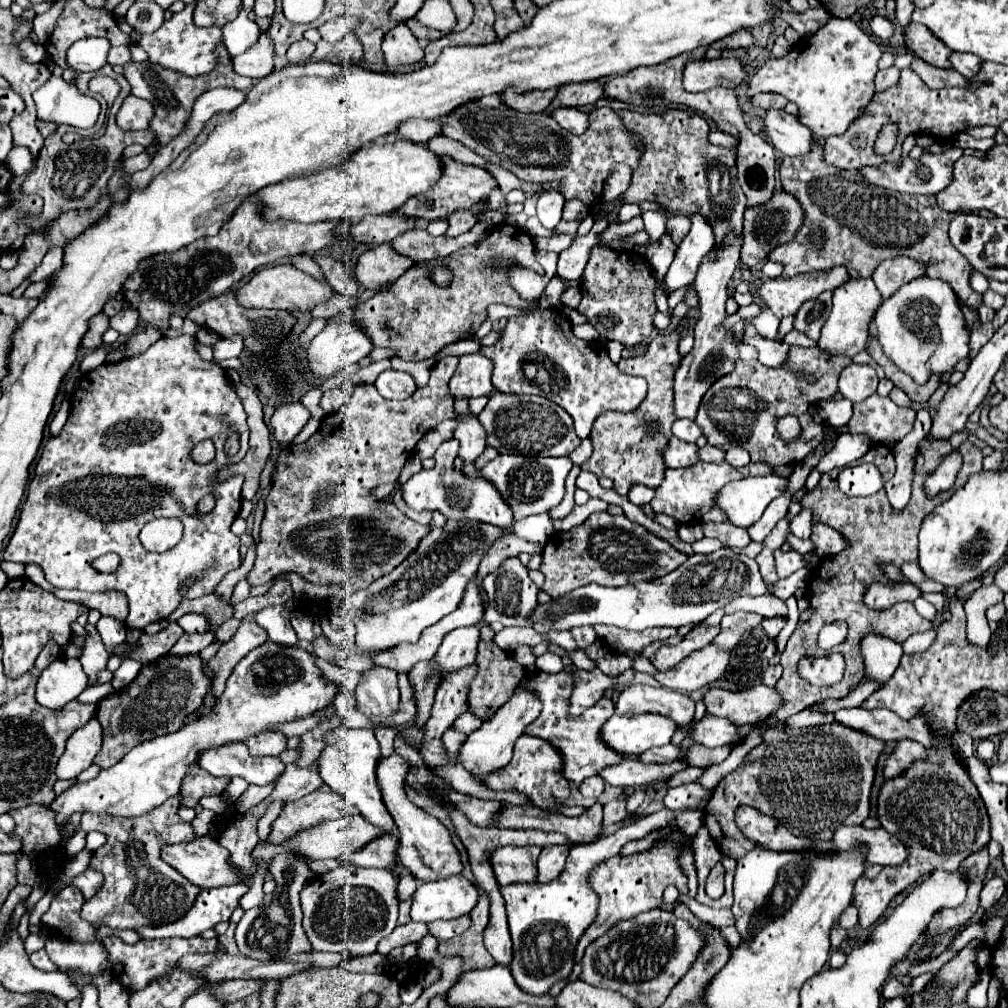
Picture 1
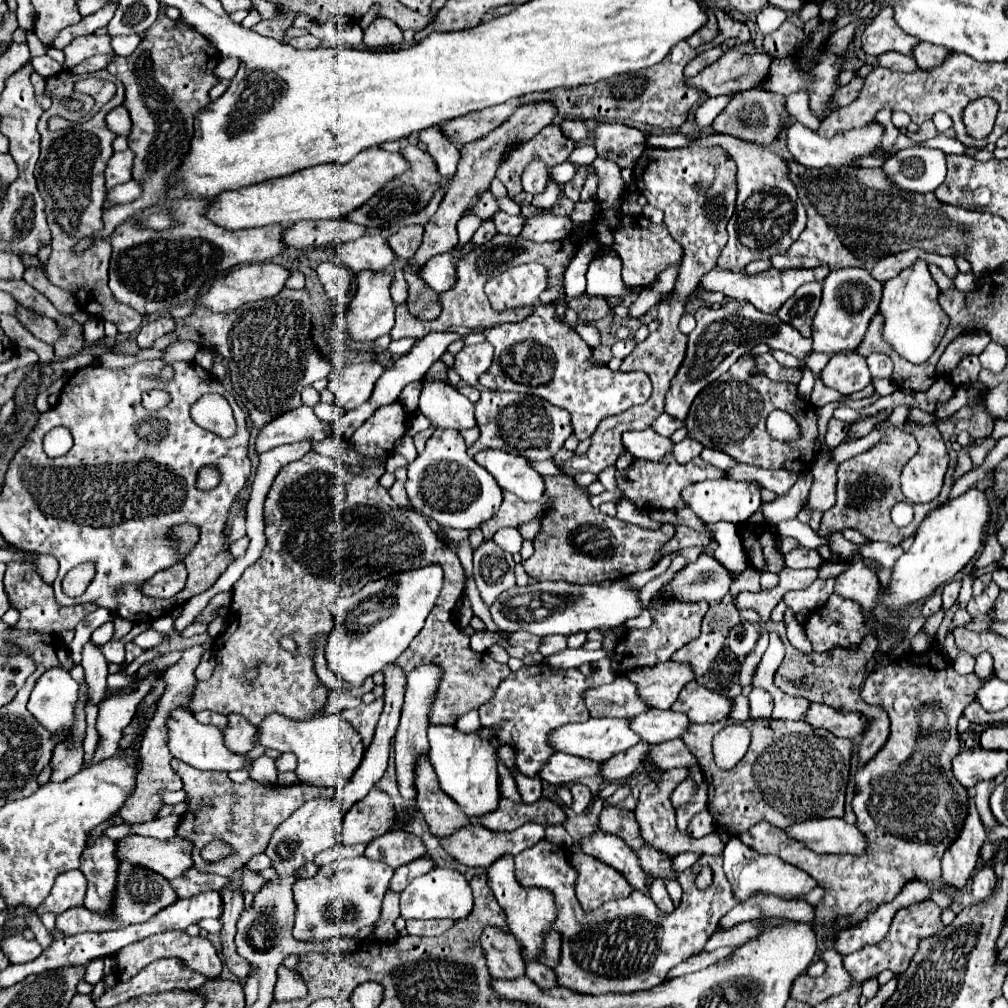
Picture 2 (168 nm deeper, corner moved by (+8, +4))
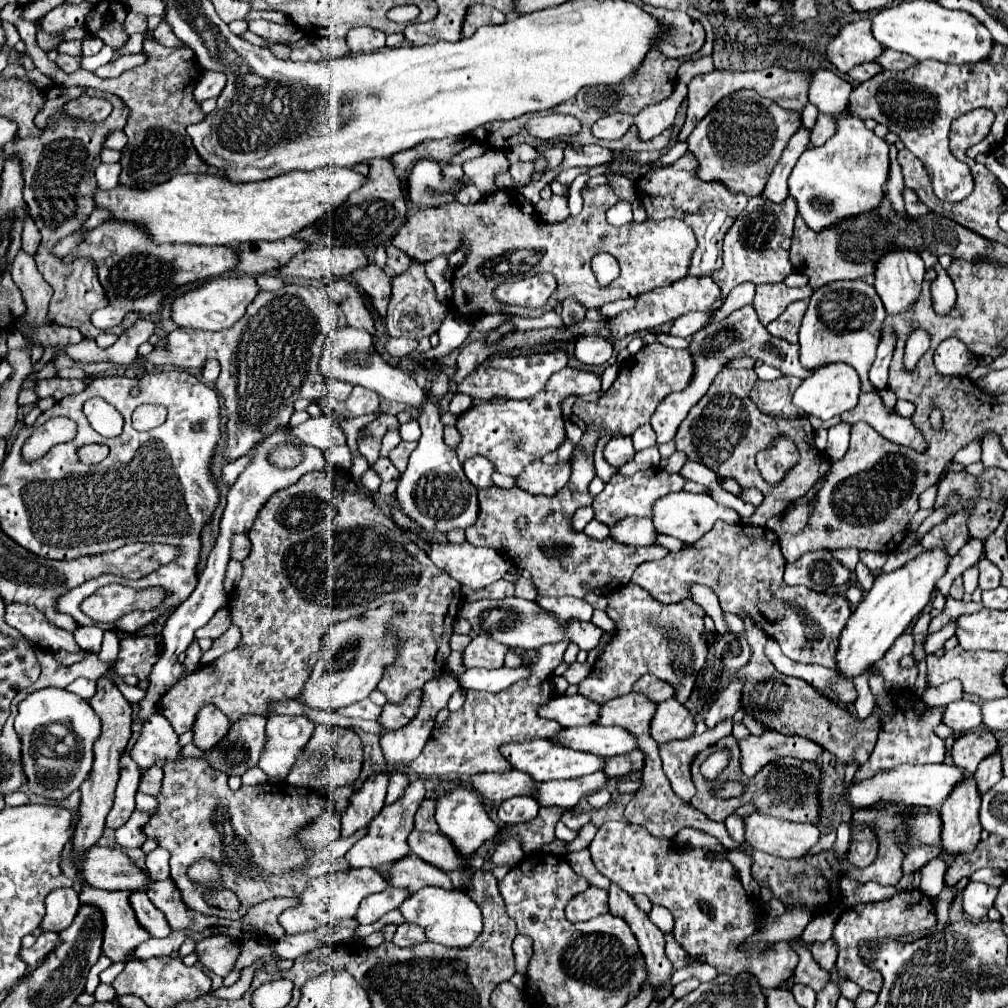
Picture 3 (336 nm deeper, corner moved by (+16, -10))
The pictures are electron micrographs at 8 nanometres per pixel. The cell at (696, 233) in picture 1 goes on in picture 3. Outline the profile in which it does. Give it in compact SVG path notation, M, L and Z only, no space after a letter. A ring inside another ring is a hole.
M588 336L576 342L574 358L586 366L602 366L612 356L612 342L602 336Z

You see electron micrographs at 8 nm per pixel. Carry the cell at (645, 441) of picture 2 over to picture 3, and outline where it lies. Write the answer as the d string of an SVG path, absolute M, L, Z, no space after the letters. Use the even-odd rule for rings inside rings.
M622 436L622 438L612 438L606 448L604 448L604 458L608 464L620 468L626 462L630 462L634 458L634 446L632 446L632 438Z

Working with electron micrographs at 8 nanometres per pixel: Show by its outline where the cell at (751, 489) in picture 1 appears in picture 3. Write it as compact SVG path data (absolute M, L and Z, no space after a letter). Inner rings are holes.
M676 492L676 494L668 494L664 498L658 498L656 506L652 508L652 522L654 522L656 532L674 536L686 544L694 544L696 540L700 540L718 520L734 524L734 522L740 522L740 516L732 508L726 508L726 506L720 506L718 502L714 502L708 494Z

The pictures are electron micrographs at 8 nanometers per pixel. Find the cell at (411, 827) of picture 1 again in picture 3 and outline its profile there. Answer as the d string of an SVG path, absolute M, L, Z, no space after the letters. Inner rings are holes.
M382 890L364 898L364 902L360 902L360 910L356 912L358 924L372 924L380 920L386 912L398 908L404 898L408 898L406 890Z

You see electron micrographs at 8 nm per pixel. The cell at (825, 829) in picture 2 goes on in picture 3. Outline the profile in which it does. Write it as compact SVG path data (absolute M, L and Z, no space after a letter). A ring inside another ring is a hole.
M768 814L744 816L744 842L780 858L804 858L818 842L820 832L812 824L796 824Z

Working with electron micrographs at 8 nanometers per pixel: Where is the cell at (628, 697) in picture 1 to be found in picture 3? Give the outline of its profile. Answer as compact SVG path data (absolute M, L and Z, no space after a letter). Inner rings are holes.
M574 694L574 696L552 696L550 702L540 706L540 718L560 722L560 726L586 726L598 720L600 704Z

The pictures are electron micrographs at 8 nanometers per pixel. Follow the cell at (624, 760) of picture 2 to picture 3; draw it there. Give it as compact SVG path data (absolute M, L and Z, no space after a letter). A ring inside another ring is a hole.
M598 770L596 774L588 774L584 778L574 778L574 780L548 780L542 784L536 784L536 790L532 798L538 802L540 808L574 808L580 798L588 796L590 792L600 790L606 784L606 774Z

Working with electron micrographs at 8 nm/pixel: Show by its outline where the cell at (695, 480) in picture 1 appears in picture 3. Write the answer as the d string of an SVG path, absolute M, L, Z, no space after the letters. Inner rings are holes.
M648 468L642 472L636 472L634 476L622 476L622 474L614 474L606 488L594 498L594 516L596 520L604 522L604 524L612 524L614 520L620 520L624 516L640 516L640 518L650 518L652 516L652 506L660 496L666 496L670 492L680 492L682 486L686 484L686 480L680 474L668 474L666 470L656 470L656 468Z

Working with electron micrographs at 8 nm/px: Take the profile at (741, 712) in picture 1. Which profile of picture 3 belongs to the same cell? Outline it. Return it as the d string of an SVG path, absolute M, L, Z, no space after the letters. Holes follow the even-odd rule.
M670 698L656 706L656 712L650 722L650 736L658 744L666 744L672 740L688 738L694 732L694 726L696 724L686 706Z

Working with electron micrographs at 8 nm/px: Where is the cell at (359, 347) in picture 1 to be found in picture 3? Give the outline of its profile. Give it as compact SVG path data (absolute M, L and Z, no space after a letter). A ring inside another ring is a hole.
M370 262L364 270L356 270L356 274L352 274L352 280L356 280L356 284L370 296L376 312L384 316L390 300L392 278L380 266Z

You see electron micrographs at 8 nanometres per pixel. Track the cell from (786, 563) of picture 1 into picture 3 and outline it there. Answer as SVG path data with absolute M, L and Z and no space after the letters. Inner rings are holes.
M810 550L796 562L786 564L784 582L790 586L804 584L810 590L826 592L834 586L844 586L852 578L852 572L832 556L832 550Z

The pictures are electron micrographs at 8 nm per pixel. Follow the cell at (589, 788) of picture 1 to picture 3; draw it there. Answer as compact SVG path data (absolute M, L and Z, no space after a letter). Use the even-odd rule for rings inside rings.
M566 810L562 814L562 822L570 828L570 830L580 830L582 826L586 826L590 822L590 816L586 812L576 812L576 810Z

